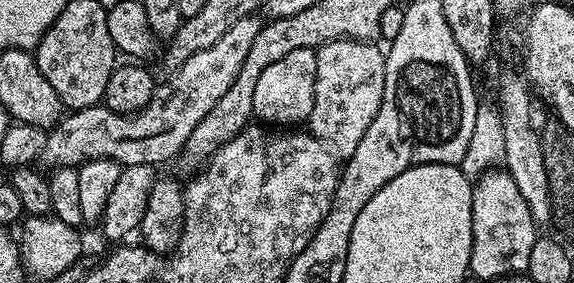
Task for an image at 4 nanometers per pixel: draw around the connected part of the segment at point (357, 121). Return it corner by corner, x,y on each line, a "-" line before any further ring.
331,40
316,51
316,90
309,119
311,135
346,158
357,150
369,122
377,114
385,90
384,53
380,45
365,40

